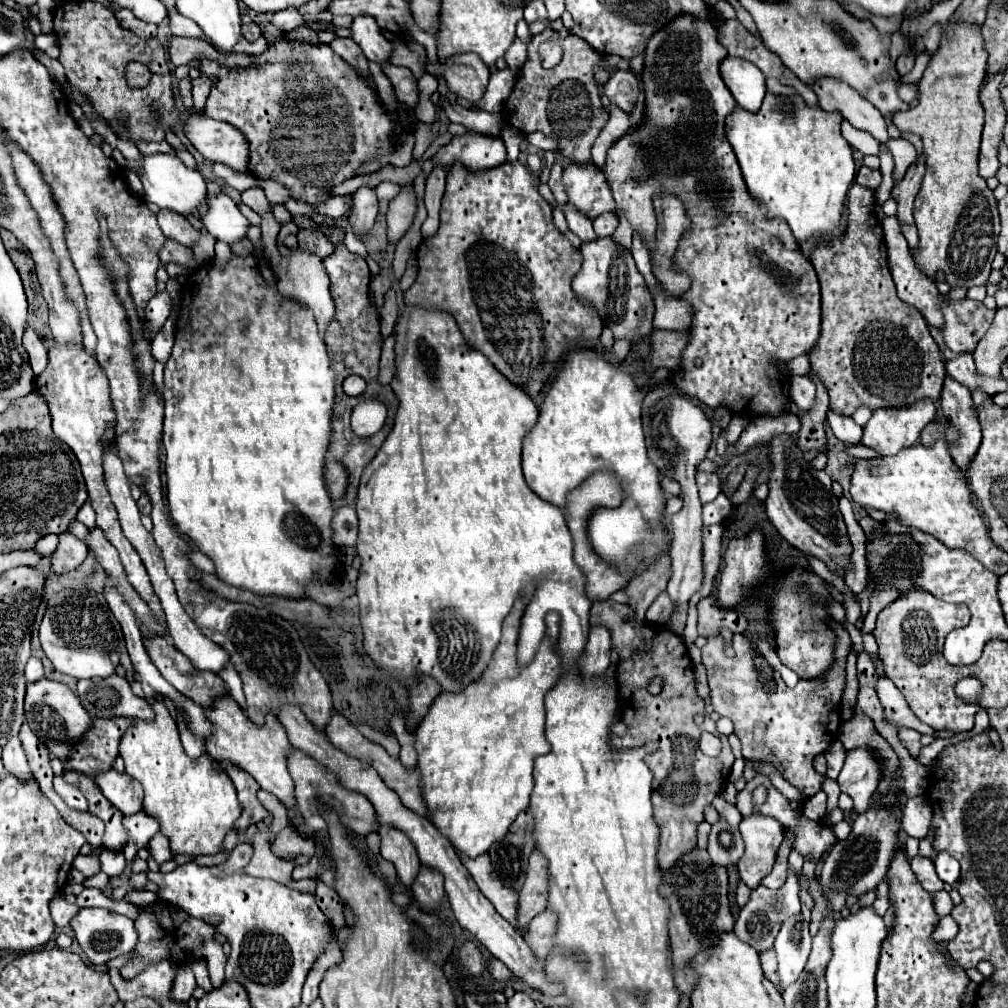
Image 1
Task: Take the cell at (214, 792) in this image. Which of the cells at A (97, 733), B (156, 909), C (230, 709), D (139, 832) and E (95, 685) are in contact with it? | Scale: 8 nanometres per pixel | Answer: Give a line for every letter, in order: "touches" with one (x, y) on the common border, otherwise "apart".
A: touches (123, 735)
B: apart
C: touches (212, 757)
D: touches (152, 817)
E: touches (146, 720)

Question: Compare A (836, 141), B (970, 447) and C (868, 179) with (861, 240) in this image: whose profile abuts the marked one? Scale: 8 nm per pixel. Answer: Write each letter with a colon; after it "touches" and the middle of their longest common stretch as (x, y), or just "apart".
A: touches (846, 201)
B: touches (942, 388)
C: touches (865, 186)

